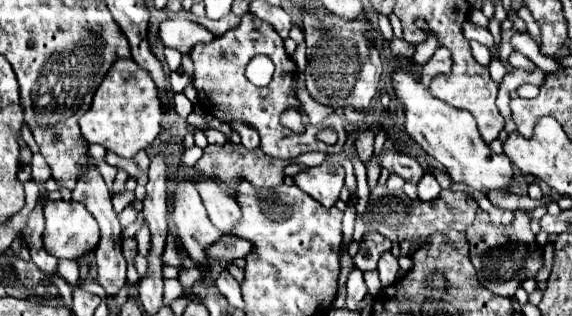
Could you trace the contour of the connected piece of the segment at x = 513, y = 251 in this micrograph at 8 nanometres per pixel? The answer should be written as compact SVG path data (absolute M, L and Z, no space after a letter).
M482 209L476 211L476 219L468 227L466 237L470 243L472 265L474 265L478 279L484 287L492 289L498 295L514 297L516 289L526 279L536 277L536 273L542 267L544 253L536 245L528 243L528 233L530 233L530 217L522 209L514 211L514 221L508 225L494 225L486 211L482 211Z

